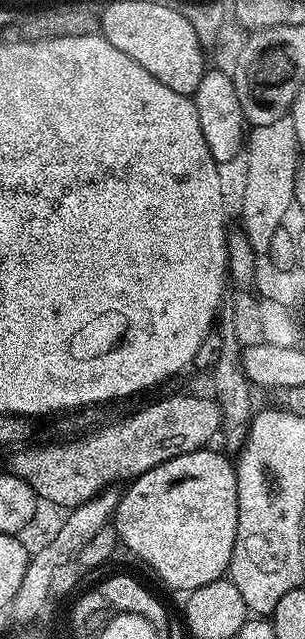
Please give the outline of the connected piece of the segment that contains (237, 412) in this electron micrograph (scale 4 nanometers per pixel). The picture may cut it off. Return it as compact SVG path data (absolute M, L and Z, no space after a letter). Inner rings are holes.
M221 332L220 356L216 365L208 371L195 372L188 387L187 394L194 397L212 399L221 409L220 437L224 439L225 450L236 453L241 450L243 441L246 440L247 429L251 421L260 412L269 407L264 404L264 386L256 385L242 371L242 350L232 343L229 332Z

